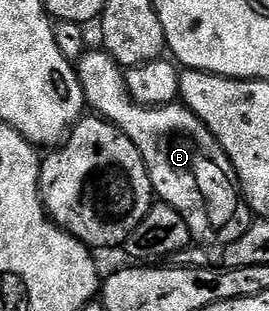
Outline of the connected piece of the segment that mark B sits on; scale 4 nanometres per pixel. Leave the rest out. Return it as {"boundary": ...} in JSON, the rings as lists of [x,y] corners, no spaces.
{"boundary":[[[88,51],[77,62],[79,82],[83,94],[87,96],[88,106],[103,120],[116,125],[128,139],[141,151],[151,176],[151,186],[155,188],[156,198],[164,205],[172,205],[185,219],[192,238],[203,247],[222,247],[241,239],[245,235],[247,226],[253,220],[253,214],[239,188],[235,169],[225,155],[221,143],[201,123],[197,114],[182,103],[148,107],[138,105],[127,93],[127,79],[124,70],[107,52]]]}

